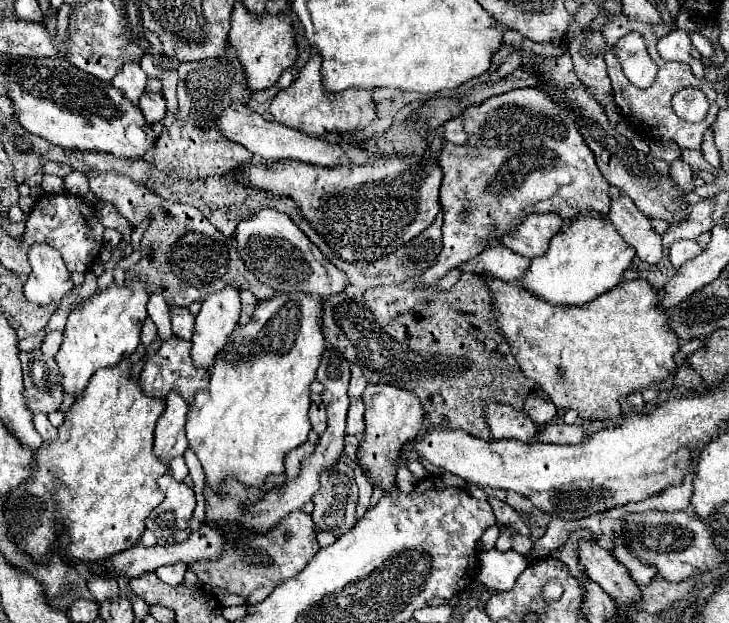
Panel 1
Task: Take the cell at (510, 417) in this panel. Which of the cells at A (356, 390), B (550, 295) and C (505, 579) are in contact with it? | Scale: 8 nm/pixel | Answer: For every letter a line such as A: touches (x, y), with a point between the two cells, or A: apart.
A: apart
B: apart
C: apart

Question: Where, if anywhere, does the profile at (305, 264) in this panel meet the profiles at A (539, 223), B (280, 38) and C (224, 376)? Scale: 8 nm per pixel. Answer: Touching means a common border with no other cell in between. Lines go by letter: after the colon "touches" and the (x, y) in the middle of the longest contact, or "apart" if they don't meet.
A: apart
B: apart
C: touches (302, 291)

